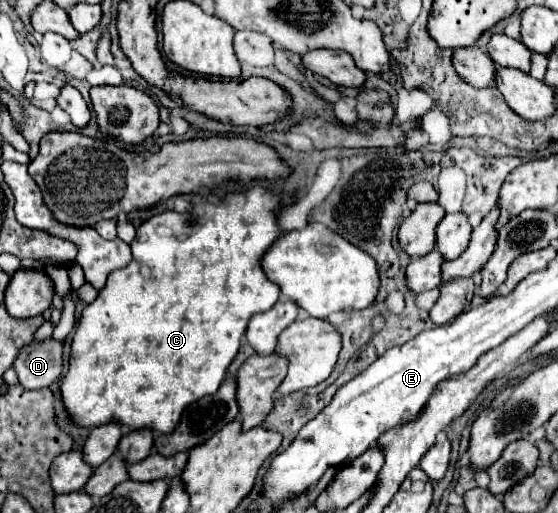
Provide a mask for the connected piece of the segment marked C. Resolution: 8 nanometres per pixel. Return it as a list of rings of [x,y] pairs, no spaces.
[[[251,187],[251,189],[241,191],[241,193],[239,191],[227,193],[217,205],[209,203],[209,201],[201,201],[197,207],[191,209],[191,213],[163,211],[163,213],[153,215],[151,219],[147,219],[139,225],[137,235],[131,241],[131,253],[133,253],[131,263],[123,269],[111,271],[111,275],[107,277],[107,283],[99,291],[97,299],[85,307],[83,317],[77,325],[77,333],[73,337],[73,343],[71,343],[69,371],[63,377],[61,395],[63,395],[65,409],[71,413],[73,421],[77,425],[97,427],[97,425],[103,425],[109,421],[117,421],[121,425],[127,425],[129,429],[153,429],[157,433],[171,433],[175,429],[175,425],[179,423],[183,409],[189,403],[201,399],[203,395],[213,395],[219,389],[229,363],[233,361],[233,357],[239,351],[239,341],[245,335],[249,319],[255,313],[269,311],[279,299],[279,287],[263,275],[261,259],[269,251],[269,247],[283,235],[283,231],[279,227],[279,207],[291,205],[293,199],[295,199],[293,193],[279,193],[279,191],[265,189],[265,187]]]

